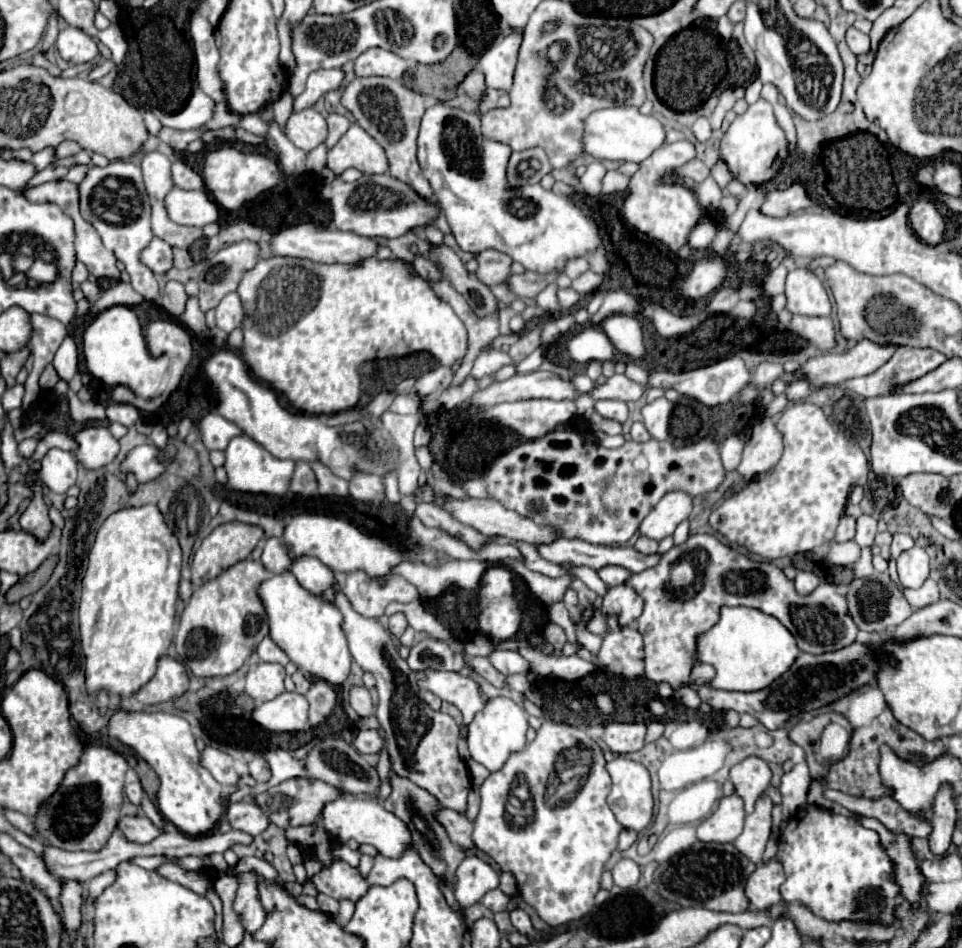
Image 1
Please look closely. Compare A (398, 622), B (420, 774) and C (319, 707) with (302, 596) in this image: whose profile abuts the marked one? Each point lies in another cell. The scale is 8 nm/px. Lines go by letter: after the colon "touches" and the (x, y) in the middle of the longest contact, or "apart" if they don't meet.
A: apart
B: touches (343, 630)
C: touches (328, 682)

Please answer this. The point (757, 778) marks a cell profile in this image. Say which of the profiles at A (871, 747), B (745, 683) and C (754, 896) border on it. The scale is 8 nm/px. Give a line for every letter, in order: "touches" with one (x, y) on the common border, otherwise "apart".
A: apart
B: apart
C: apart

